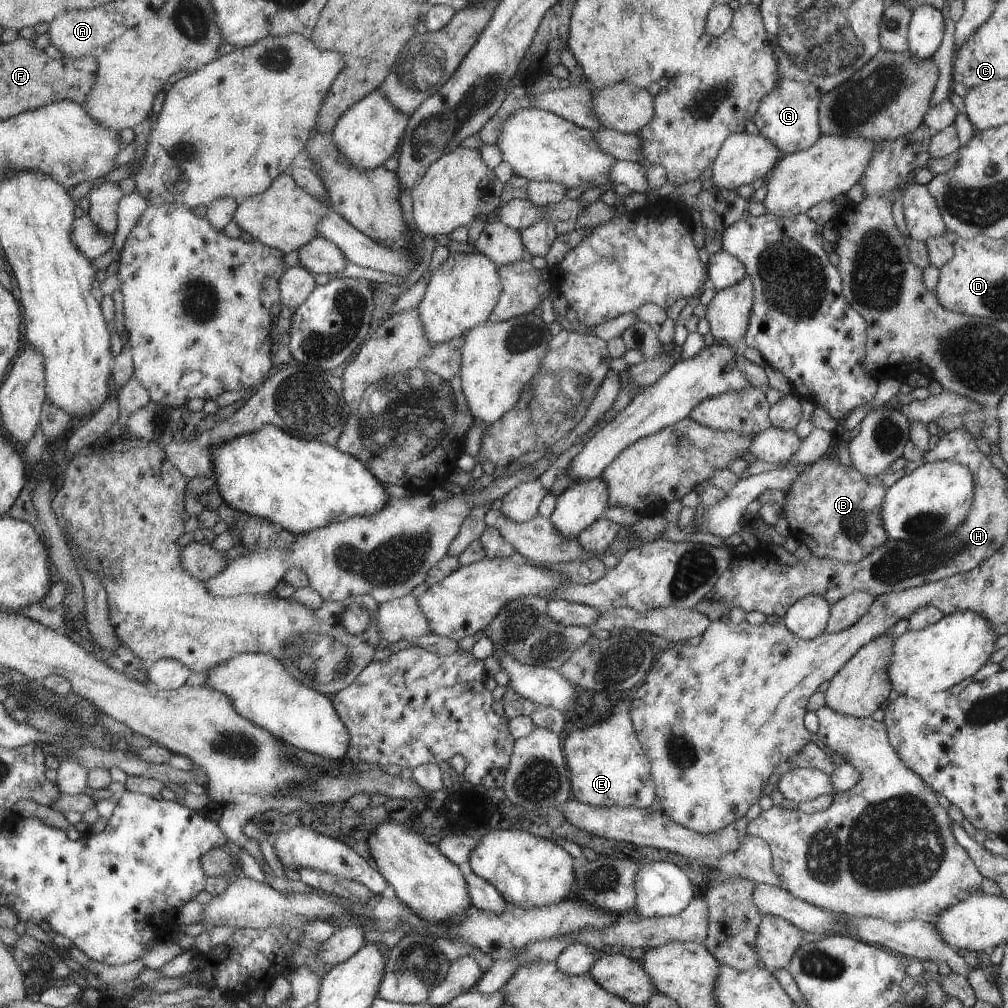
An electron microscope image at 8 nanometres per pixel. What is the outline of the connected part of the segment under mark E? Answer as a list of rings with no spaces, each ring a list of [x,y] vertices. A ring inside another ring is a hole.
[[[632,692],[613,708],[611,716],[603,722],[597,722],[589,728],[566,730],[564,733],[563,751],[569,770],[571,797],[579,803],[645,809],[657,797],[653,796],[650,760],[646,758],[630,720],[630,695]]]

